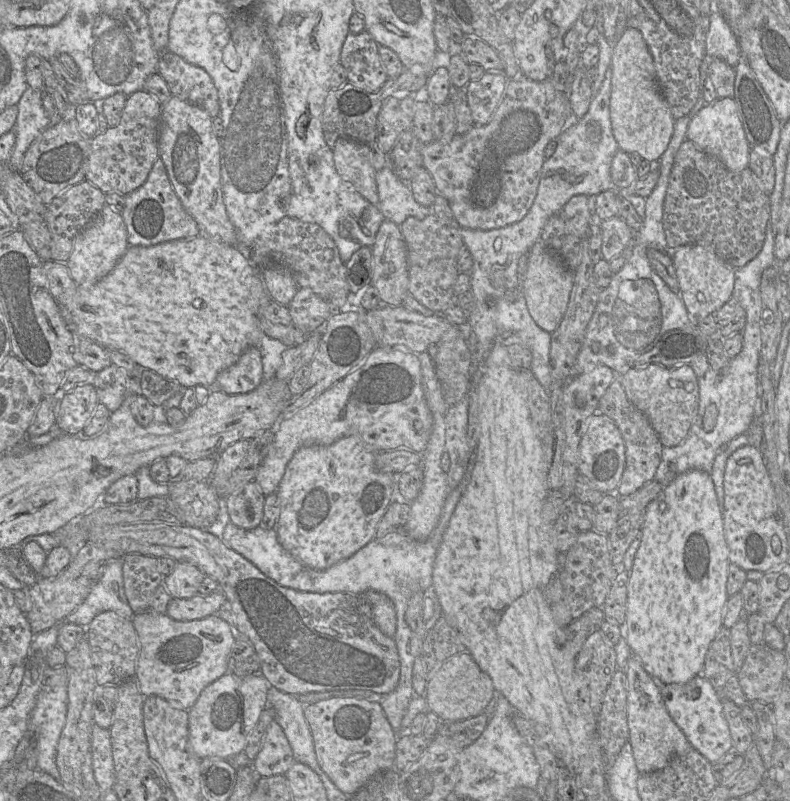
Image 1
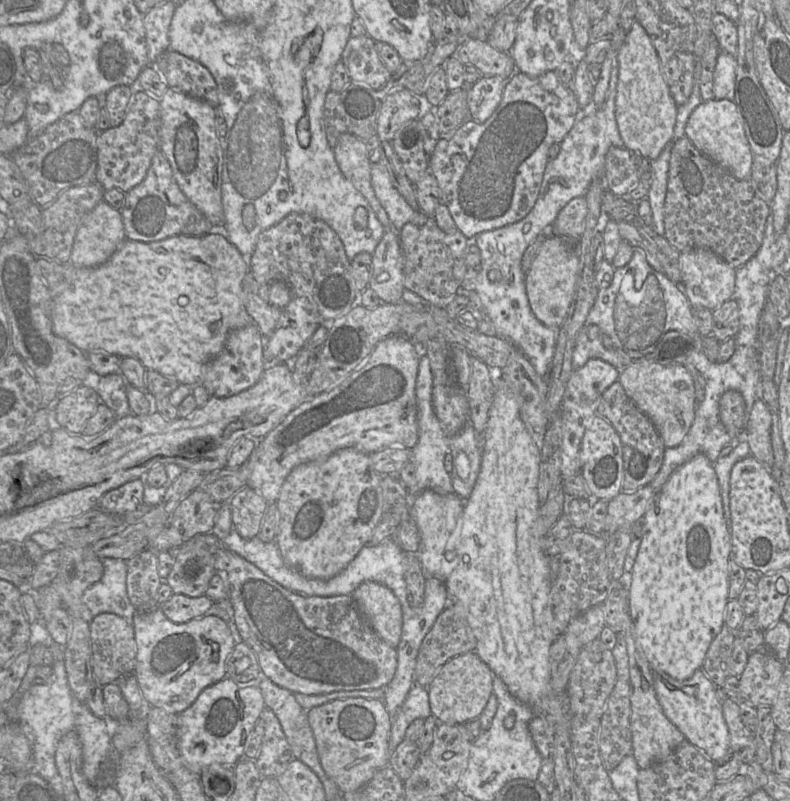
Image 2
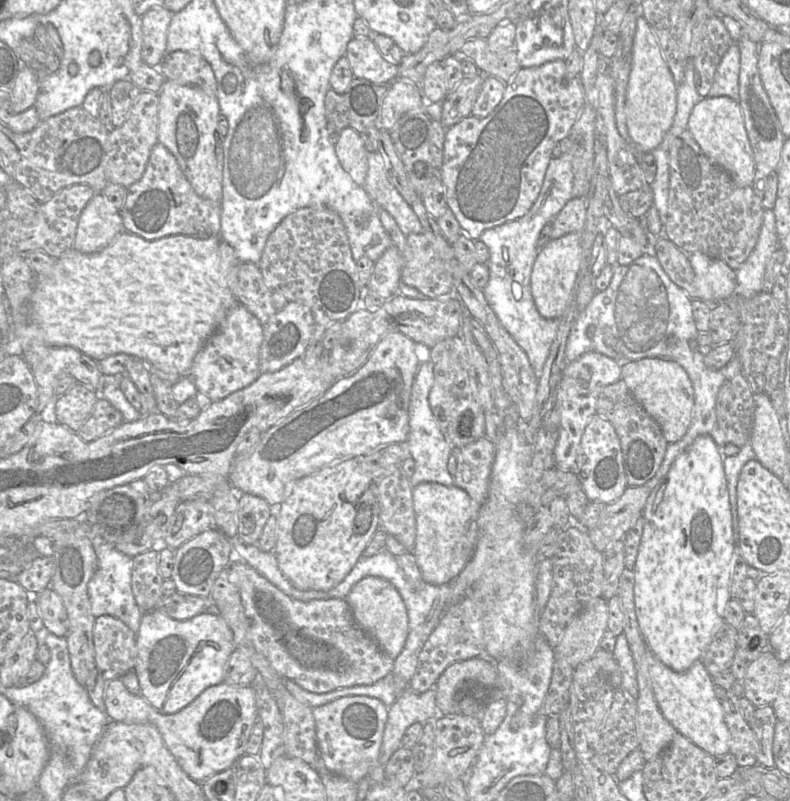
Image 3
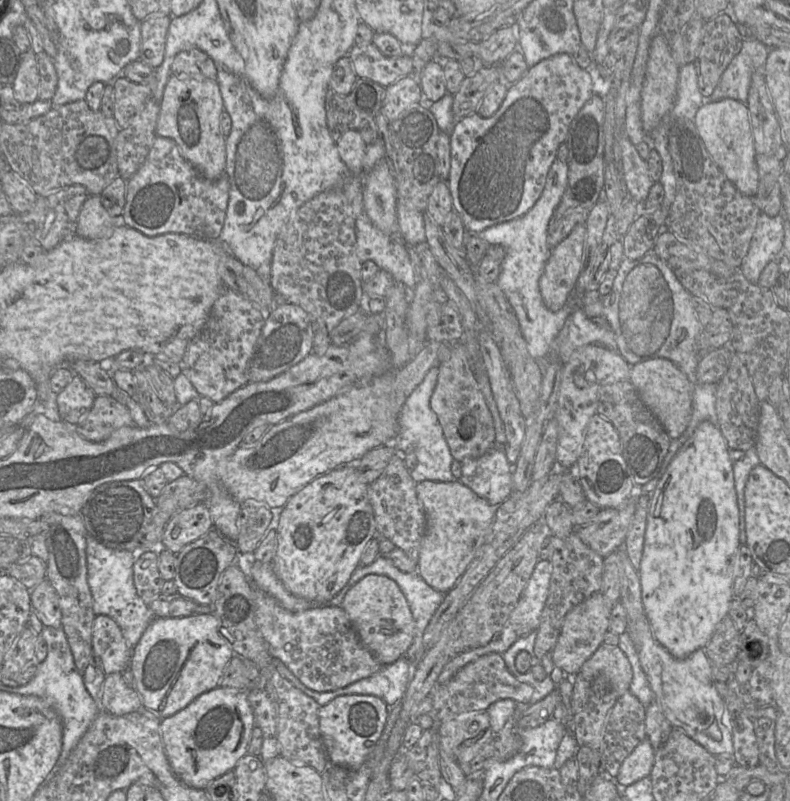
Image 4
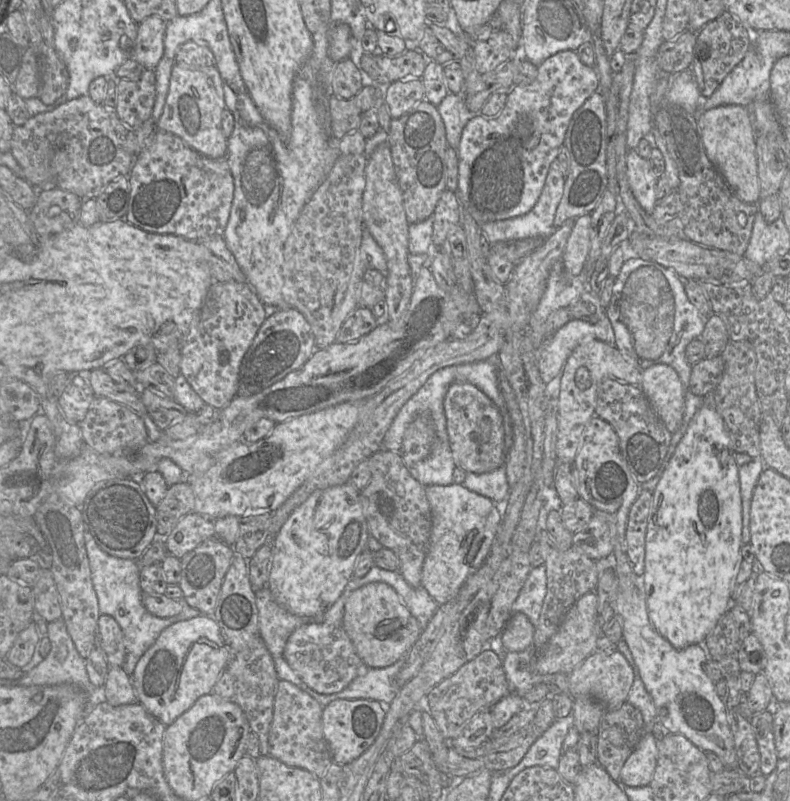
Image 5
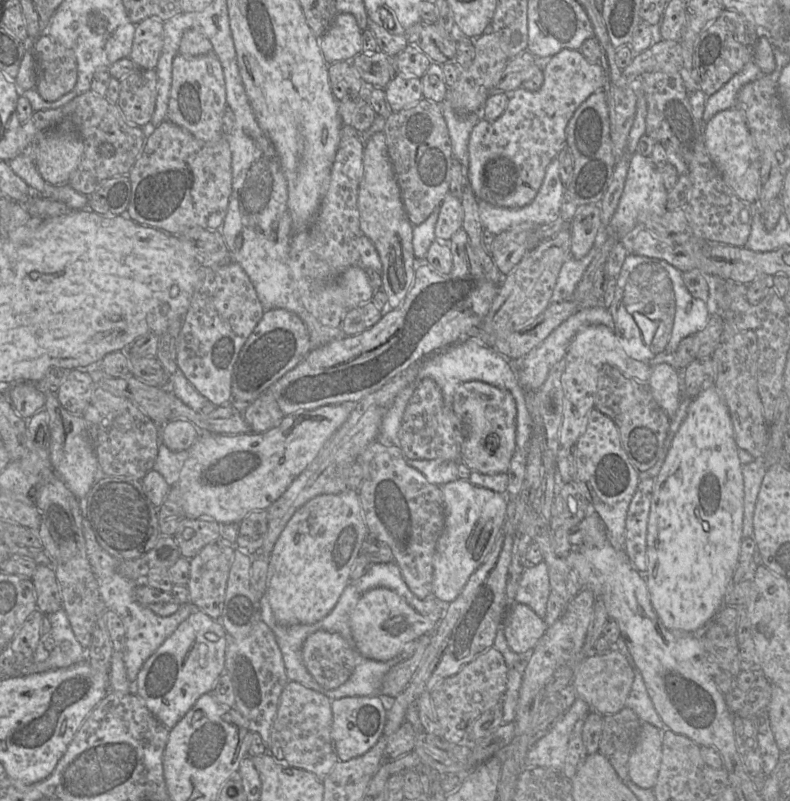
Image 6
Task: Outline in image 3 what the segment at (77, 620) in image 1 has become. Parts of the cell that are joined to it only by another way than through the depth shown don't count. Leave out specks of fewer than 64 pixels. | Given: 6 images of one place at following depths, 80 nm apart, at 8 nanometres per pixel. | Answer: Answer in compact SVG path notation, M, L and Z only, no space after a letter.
M93 541L93 546L98 560L98 567L87 588L91 612L95 618L101 615L116 617L136 634L144 612L137 605L132 592L131 573L133 557L121 553L114 545L103 541Z

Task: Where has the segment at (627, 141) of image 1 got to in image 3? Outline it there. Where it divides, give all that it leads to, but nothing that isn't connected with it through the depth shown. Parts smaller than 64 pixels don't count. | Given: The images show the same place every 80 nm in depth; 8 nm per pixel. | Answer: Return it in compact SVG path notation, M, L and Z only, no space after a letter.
M644 17L637 18L625 115L630 138L646 153L652 152L661 144L672 126L677 107L677 86L652 29Z

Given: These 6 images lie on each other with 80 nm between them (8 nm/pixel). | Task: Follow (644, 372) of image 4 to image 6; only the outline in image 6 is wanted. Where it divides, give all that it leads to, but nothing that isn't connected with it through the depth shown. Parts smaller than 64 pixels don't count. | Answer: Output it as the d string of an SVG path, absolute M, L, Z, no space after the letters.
M662 363L652 367L647 386L655 402L672 419L681 402L681 372Z

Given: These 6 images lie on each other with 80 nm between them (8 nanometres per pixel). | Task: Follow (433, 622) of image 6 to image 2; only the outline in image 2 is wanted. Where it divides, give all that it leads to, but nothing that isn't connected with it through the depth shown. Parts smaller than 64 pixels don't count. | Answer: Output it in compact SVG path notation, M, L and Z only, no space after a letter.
M374 581L361 583L351 594L358 610L374 631L397 649L401 640L403 613L391 589Z

